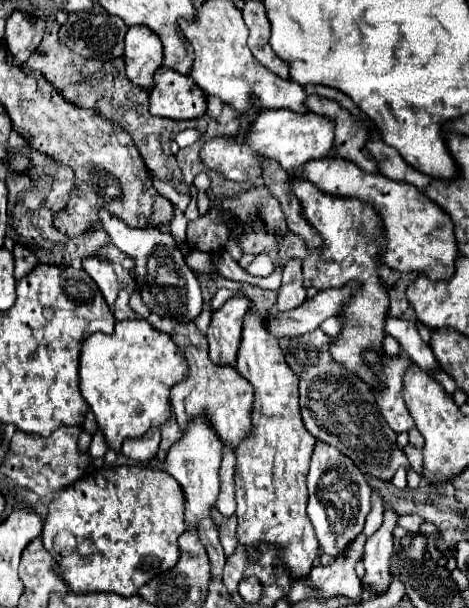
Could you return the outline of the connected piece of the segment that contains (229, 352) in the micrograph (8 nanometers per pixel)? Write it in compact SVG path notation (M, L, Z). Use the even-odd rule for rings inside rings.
M236 295L228 299L220 309L212 311L212 321L206 331L210 359L216 365L234 365L236 349L240 345L244 317L250 311L252 301Z

